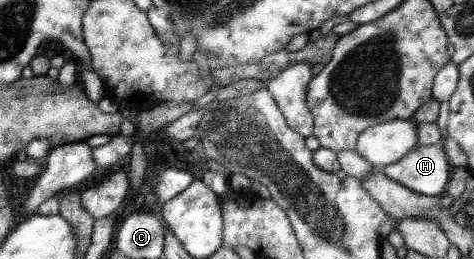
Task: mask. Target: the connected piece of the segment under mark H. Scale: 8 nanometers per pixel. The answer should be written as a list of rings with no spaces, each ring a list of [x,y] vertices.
[[[439,102],[439,112],[437,116],[437,126],[441,138],[430,145],[416,145],[404,158],[398,159],[397,162],[391,163],[389,166],[381,166],[381,172],[389,176],[390,179],[396,183],[402,185],[410,191],[417,192],[420,195],[425,196],[439,196],[443,195],[444,185],[449,181],[450,171],[448,171],[448,160],[447,155],[444,151],[445,141],[449,138],[447,134],[447,113],[448,113],[449,102]]]

